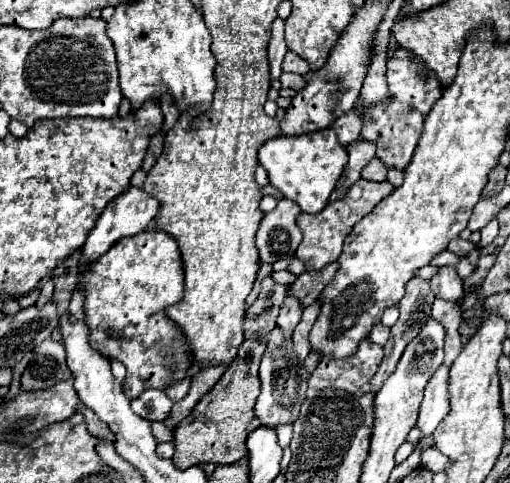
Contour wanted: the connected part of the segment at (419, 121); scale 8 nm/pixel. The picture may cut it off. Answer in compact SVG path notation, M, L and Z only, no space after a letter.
M397 48L393 56L389 56L385 78L389 86L387 96L371 106L367 114L363 114L365 122L361 136L377 144L377 158L387 168L405 170L413 158L427 114L431 112L433 104L443 96L443 86L441 82L437 82L437 76L425 66L425 62L417 58L417 54L401 48Z

